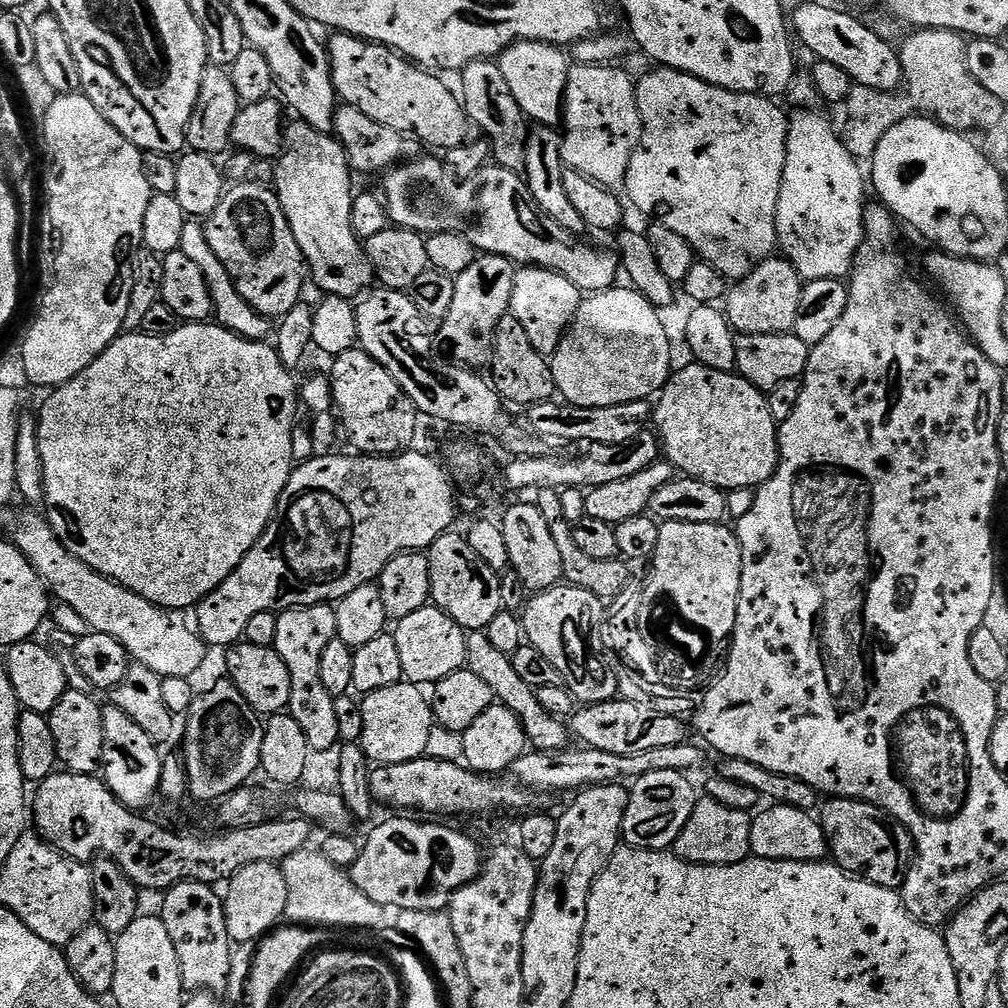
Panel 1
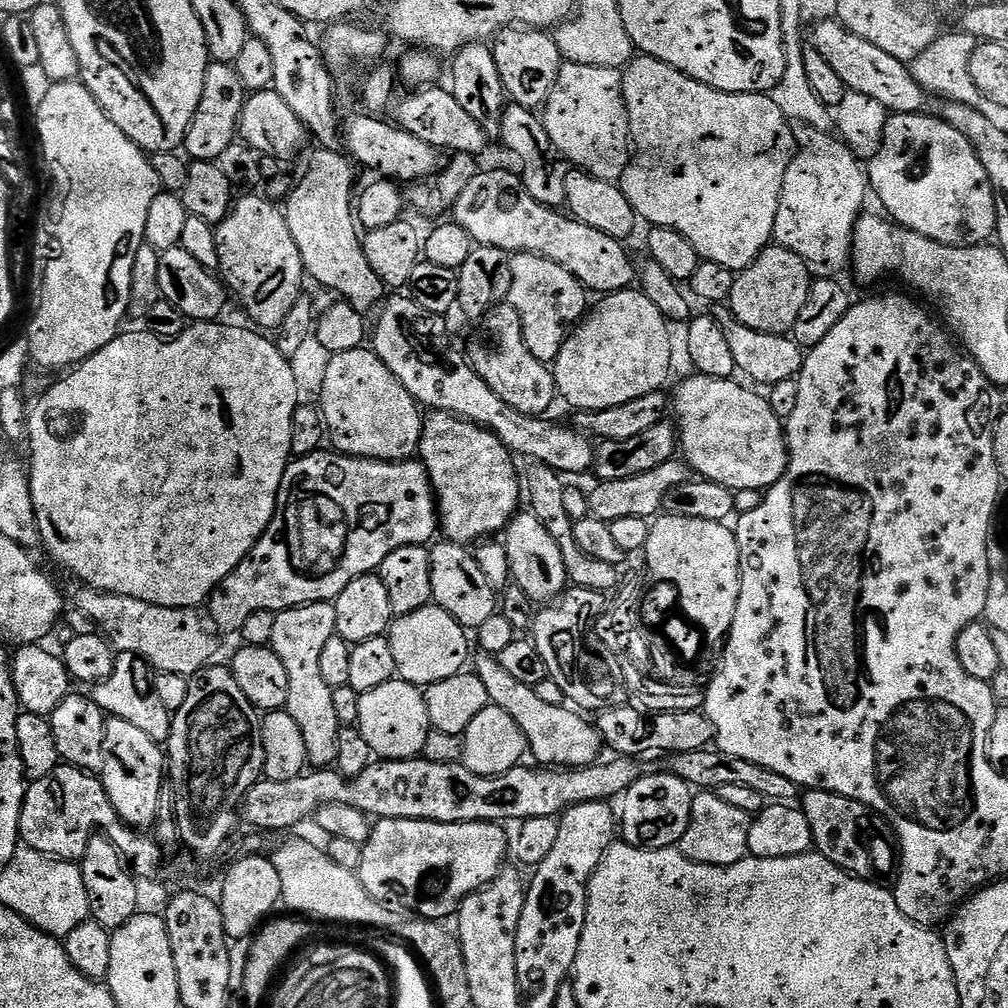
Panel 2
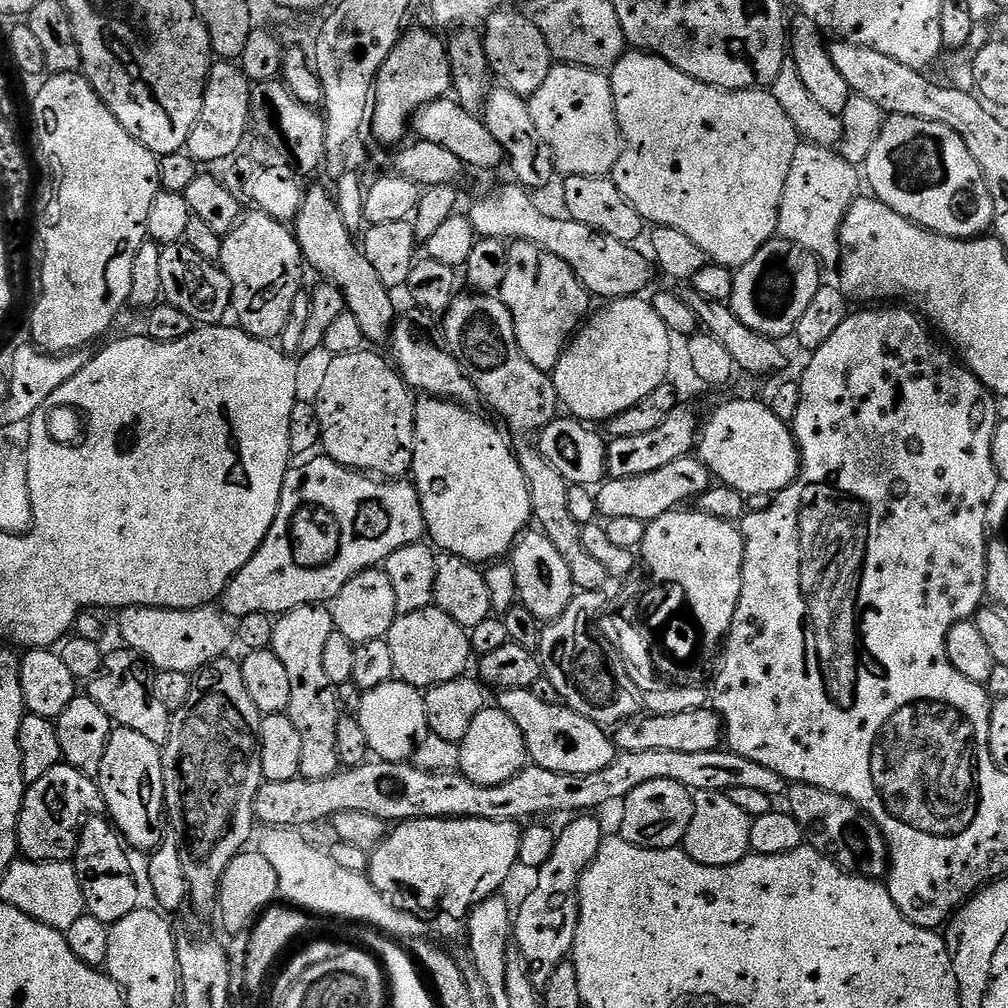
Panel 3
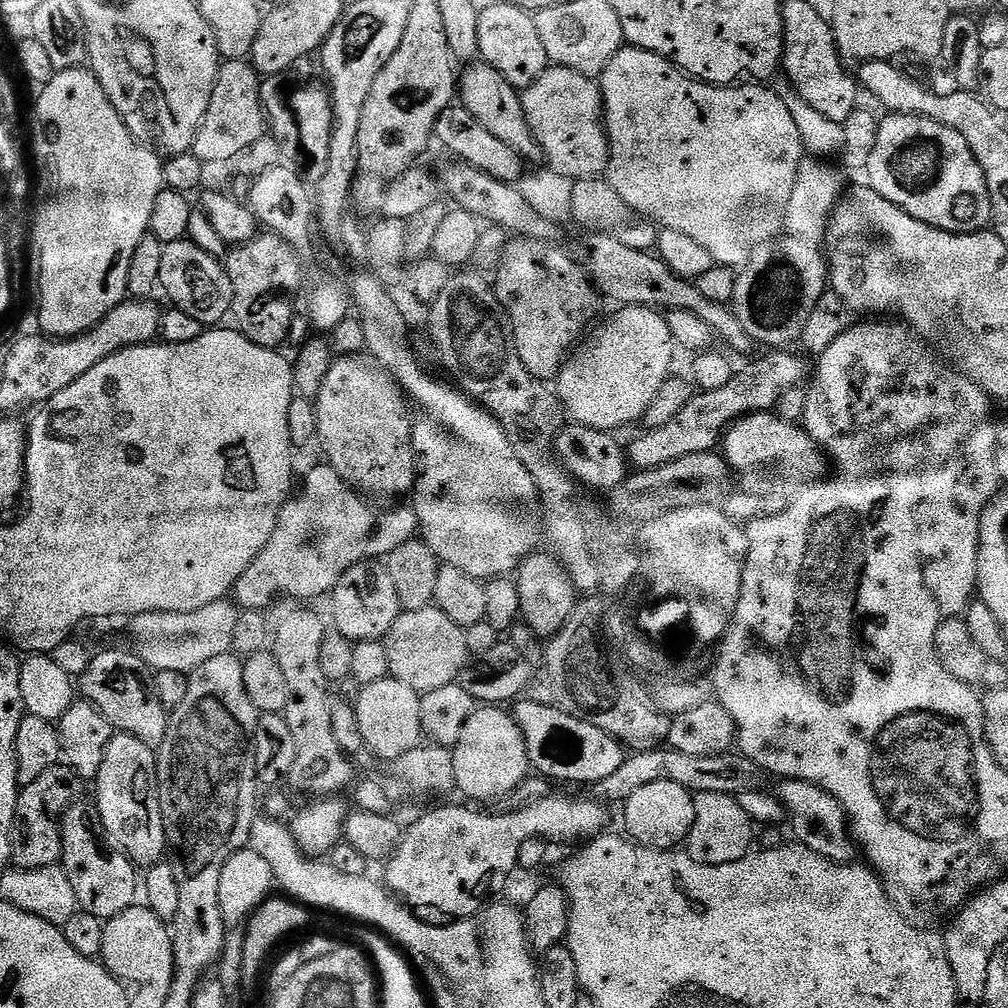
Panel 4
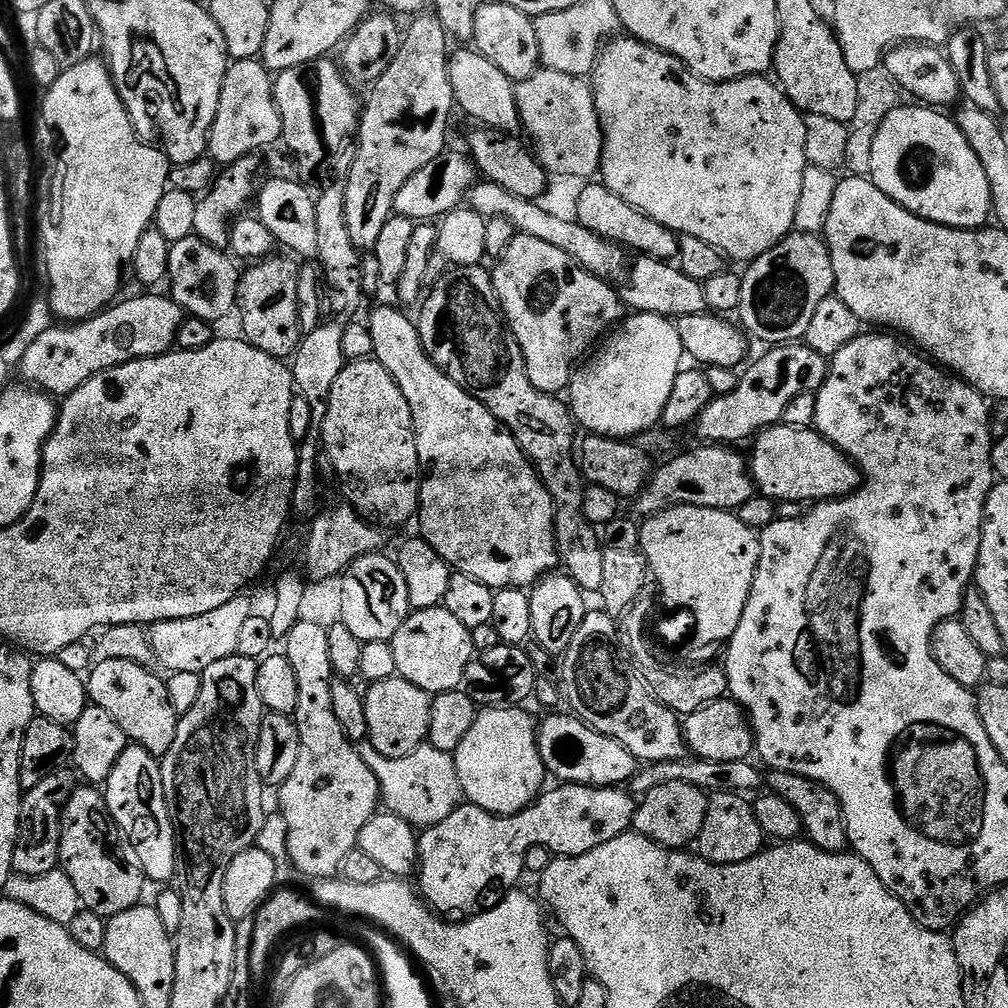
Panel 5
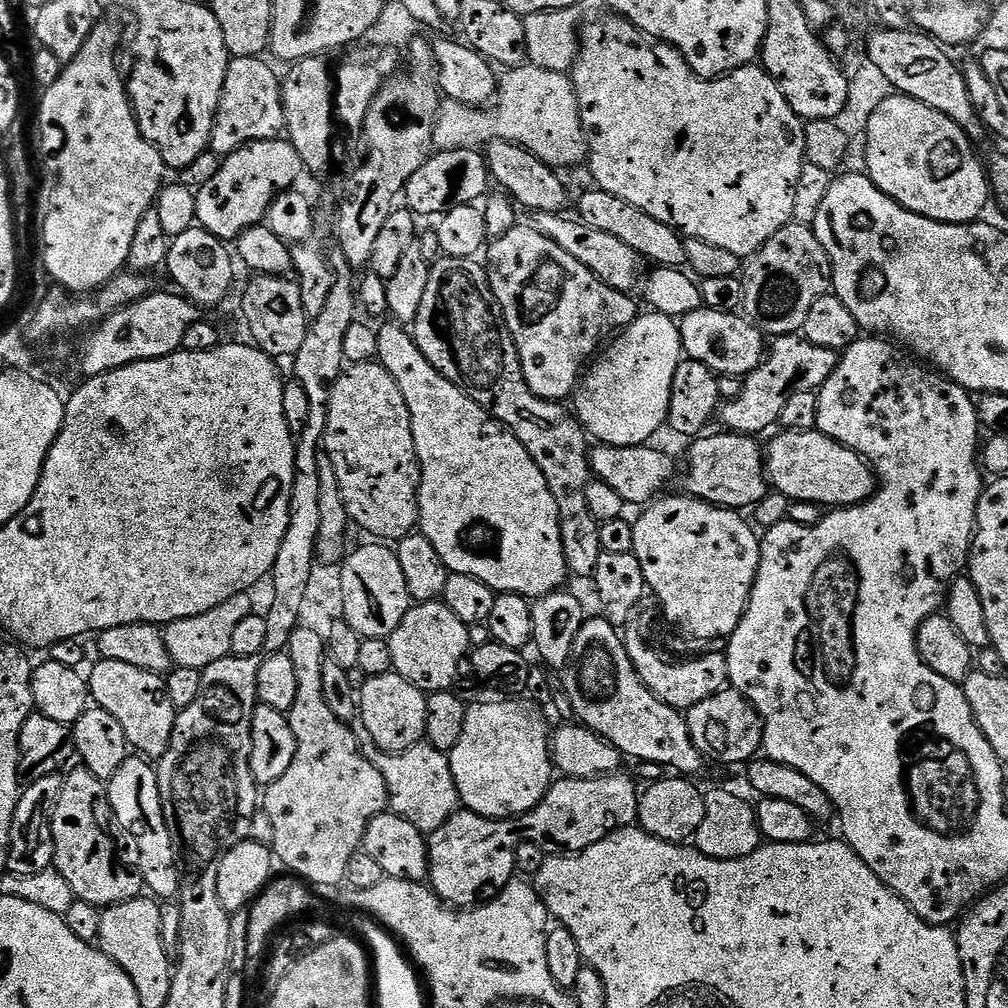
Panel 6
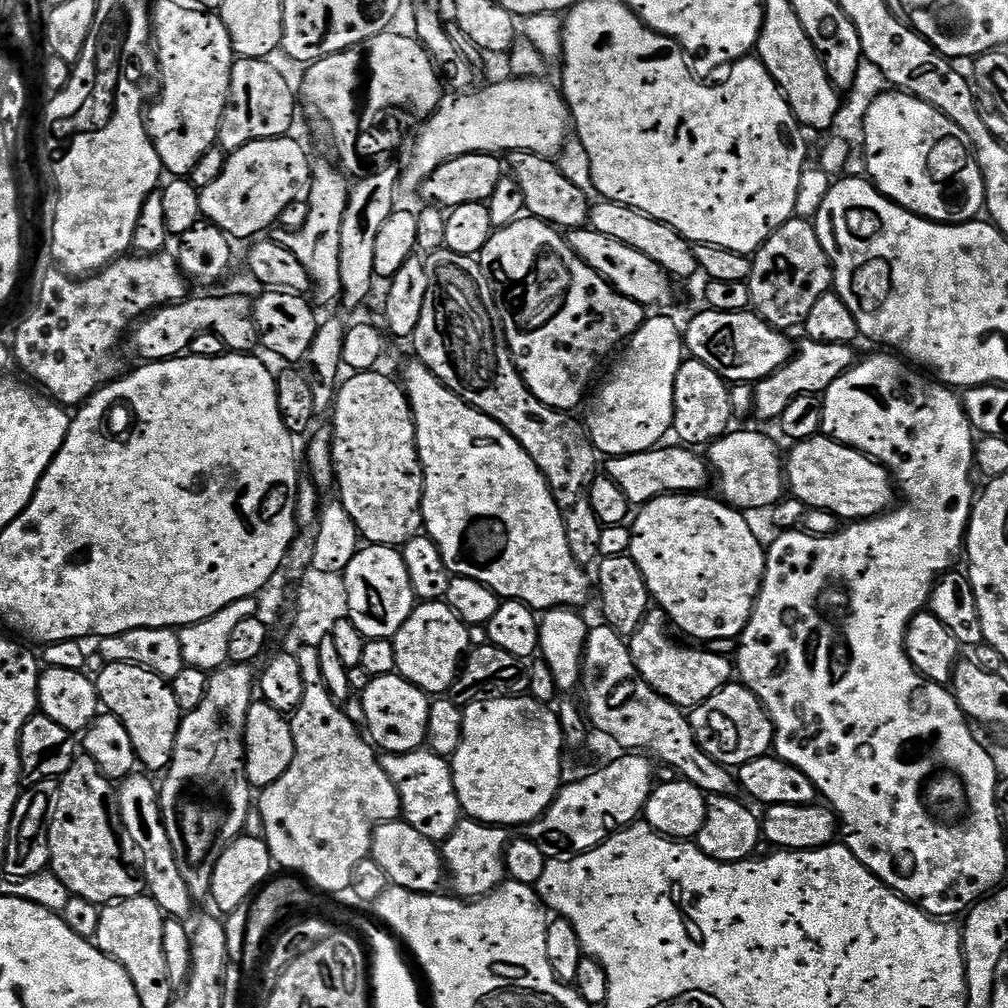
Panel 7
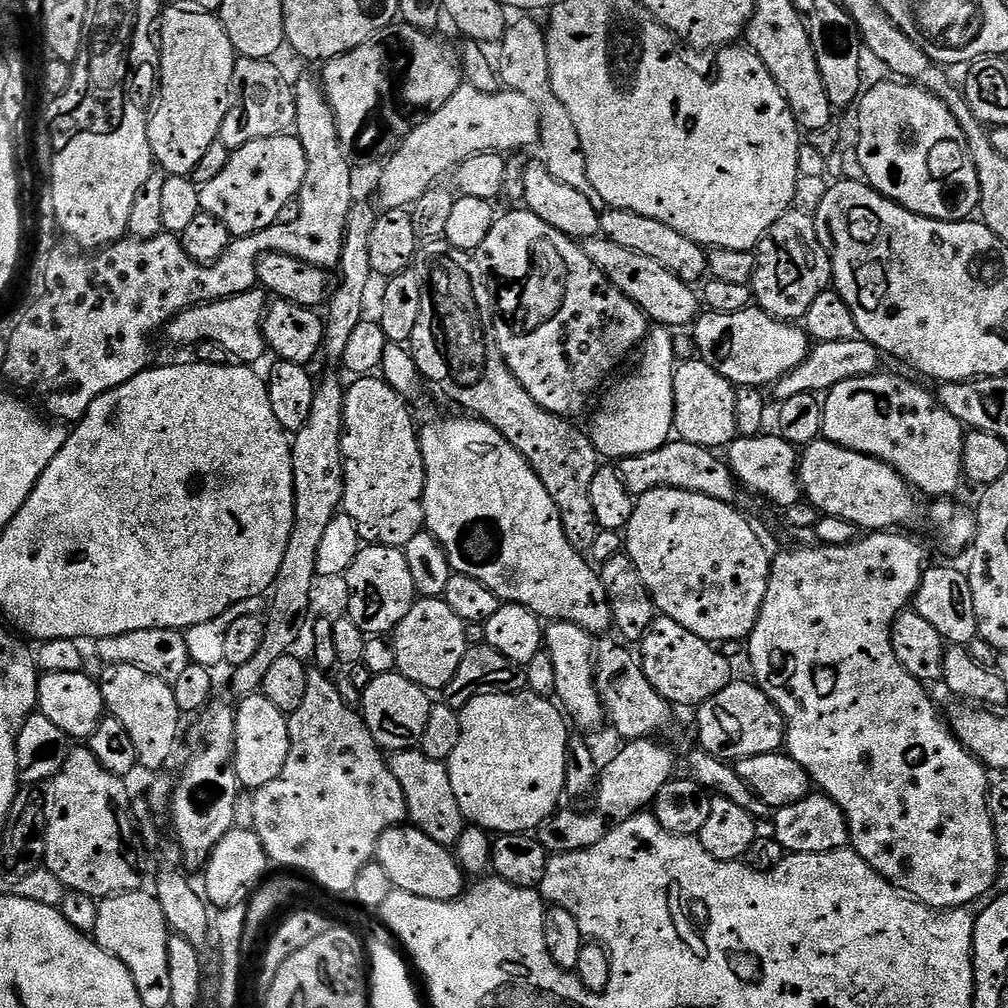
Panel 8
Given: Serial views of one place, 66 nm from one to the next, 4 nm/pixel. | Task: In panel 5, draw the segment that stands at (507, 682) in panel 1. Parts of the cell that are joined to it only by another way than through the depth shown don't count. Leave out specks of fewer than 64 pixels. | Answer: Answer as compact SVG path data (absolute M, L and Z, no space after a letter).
M560 714L547 715L550 717L539 723L537 731L539 754L551 777L556 776L561 783L617 787L629 783L636 776L640 769L639 760L616 739L602 735L573 715L556 715Z

